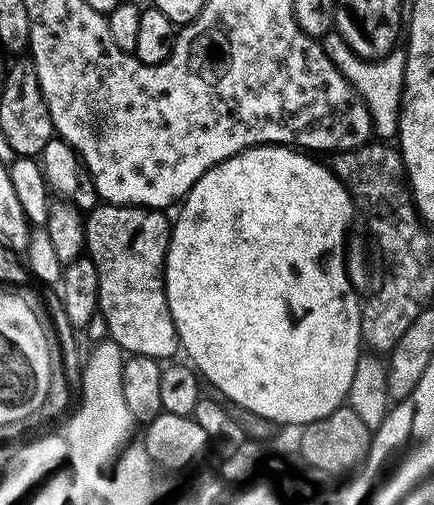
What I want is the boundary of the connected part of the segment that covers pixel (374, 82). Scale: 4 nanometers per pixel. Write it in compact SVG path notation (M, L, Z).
M329 32L324 35L322 45L326 56L338 68L344 79L351 84L356 96L364 101L368 116L372 121L372 132L377 139L392 140L397 137L400 128L400 111L404 96L404 59L405 55L393 52L379 60L359 58L348 47L347 37L343 33Z

